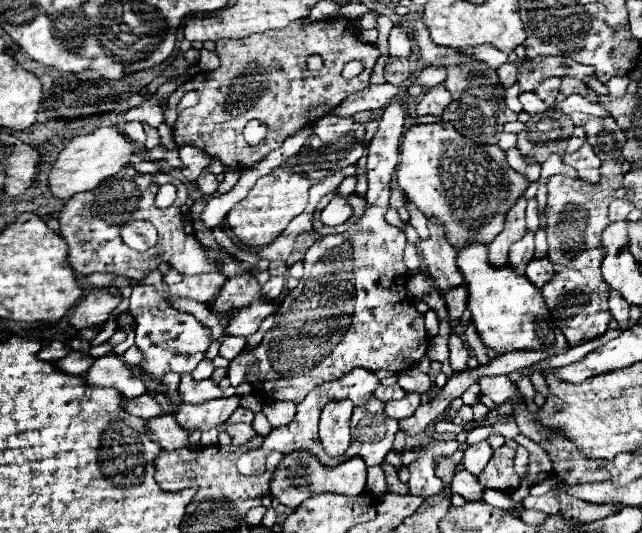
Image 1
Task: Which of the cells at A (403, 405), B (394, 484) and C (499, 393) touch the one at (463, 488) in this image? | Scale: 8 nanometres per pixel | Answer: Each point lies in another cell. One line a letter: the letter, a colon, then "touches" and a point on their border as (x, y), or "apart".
A: apart
B: apart
C: apart

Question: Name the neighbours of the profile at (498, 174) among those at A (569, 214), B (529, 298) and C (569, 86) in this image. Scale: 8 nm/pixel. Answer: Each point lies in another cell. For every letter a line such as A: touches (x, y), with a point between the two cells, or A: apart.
A: apart
B: touches (473, 239)
C: apart

